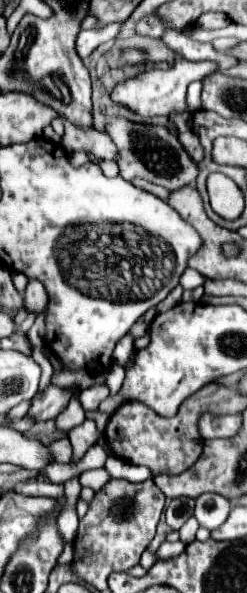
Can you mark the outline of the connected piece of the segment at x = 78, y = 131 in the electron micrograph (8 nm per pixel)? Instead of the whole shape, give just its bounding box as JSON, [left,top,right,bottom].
[62,121,116,161]

